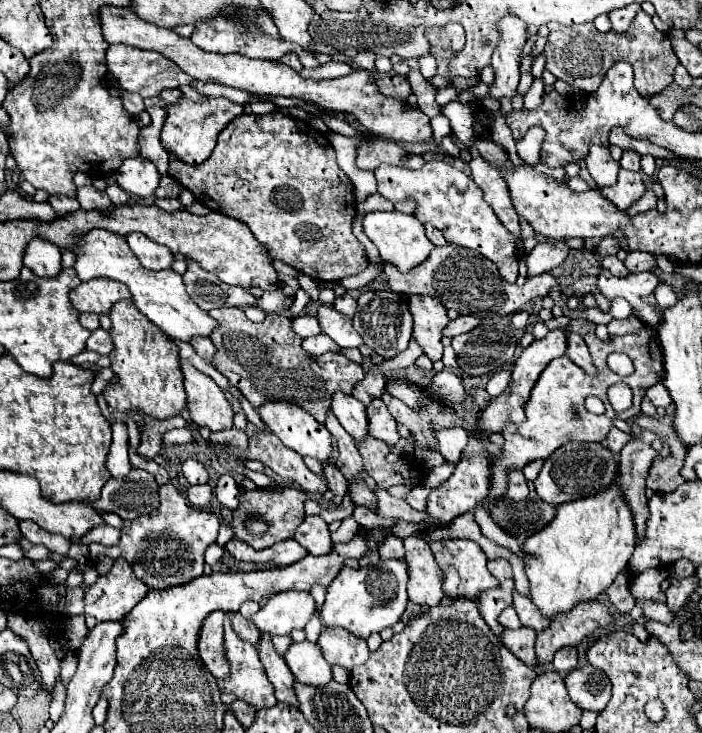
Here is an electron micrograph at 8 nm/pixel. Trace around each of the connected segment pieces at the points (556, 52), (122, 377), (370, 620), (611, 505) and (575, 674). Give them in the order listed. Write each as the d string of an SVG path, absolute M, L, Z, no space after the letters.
M643 10L635 16L633 24L627 32L599 32L593 22L585 22L579 26L561 26L555 22L547 24L549 36L545 46L545 70L549 70L559 80L583 90L583 92L595 92L601 84L601 78L605 76L605 70L613 66L617 60L625 60L635 70L635 88L641 96L651 98L653 94L661 92L665 86L673 82L673 70L679 64L671 42L667 34L659 32L651 16Z
M117 302L113 306L111 314L111 336L113 336L113 352L111 358L111 370L119 376L119 382L115 388L105 388L105 400L115 412L131 412L139 410L155 420L167 420L173 416L179 416L181 410L185 410L185 390L183 390L183 378L179 368L179 352L173 342L167 340L167 336L153 326L135 306L133 302Z
M381 560L377 566L359 566L357 570L343 566L327 588L327 600L321 608L323 626L345 628L361 638L393 626L407 606L407 580L405 560Z
M617 482L597 496L557 506L557 518L521 544L531 602L545 618L553 620L559 614L571 612L581 602L595 600L627 566L635 544L633 514Z
M591 664L575 668L567 674L567 692L571 700L583 708L601 712L611 698L611 682L603 670L597 670Z

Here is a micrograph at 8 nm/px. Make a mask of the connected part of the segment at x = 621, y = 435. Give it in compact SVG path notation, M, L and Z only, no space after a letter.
M613 426L611 432L609 432L609 436L607 436L607 446L609 446L615 454L619 454L621 448L623 448L627 442L629 442L629 434L625 434L625 432L621 432L621 430L617 430L617 428Z

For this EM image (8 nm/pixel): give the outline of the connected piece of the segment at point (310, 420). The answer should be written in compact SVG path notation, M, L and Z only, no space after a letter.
M265 402L257 408L261 420L265 422L265 426L291 450L295 450L301 456L313 456L317 460L327 460L331 456L331 434L329 430L319 424L309 412L305 412L301 406L293 406L287 402Z

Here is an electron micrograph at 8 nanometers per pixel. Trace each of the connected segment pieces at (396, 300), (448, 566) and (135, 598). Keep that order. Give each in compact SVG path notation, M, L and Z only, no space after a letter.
M367 290L357 298L357 312L353 316L353 328L361 334L363 342L383 358L393 358L403 352L411 340L413 318L401 294L391 290Z
M471 540L429 542L437 566L443 570L443 592L453 598L479 598L483 592L497 588L499 580L487 570L487 556Z
M117 558L113 562L113 568L105 576L101 576L93 586L89 586L85 592L87 628L91 630L95 624L105 620L123 620L145 598L145 594L147 594L147 586L133 574L131 566L123 558Z

